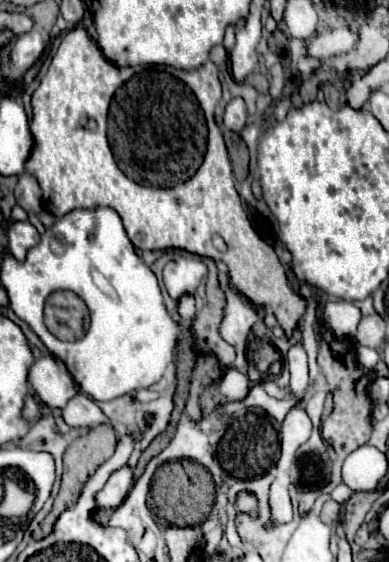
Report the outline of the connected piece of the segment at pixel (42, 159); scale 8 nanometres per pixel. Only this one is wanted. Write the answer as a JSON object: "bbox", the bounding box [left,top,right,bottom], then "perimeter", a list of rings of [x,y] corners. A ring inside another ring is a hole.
{"bbox":[27,27,305,337],"perimeter":[[[83,27],[71,29],[61,39],[47,75],[33,93],[33,119],[29,129],[33,131],[33,139],[37,139],[37,151],[33,151],[33,159],[29,159],[27,173],[39,181],[43,191],[43,207],[55,217],[61,217],[73,209],[111,207],[119,213],[131,243],[141,251],[179,247],[201,257],[223,261],[229,267],[229,277],[237,291],[241,291],[255,305],[271,307],[279,325],[285,329],[287,337],[291,337],[297,321],[305,313],[305,299],[291,291],[285,269],[273,247],[255,233],[245,209],[241,207],[239,193],[235,193],[231,161],[223,135],[213,117],[217,99],[221,99],[217,65],[207,61],[205,65],[190,71],[177,71],[172,67],[167,71],[191,87],[209,129],[205,159],[197,173],[185,181],[181,189],[153,189],[137,185],[117,167],[107,143],[107,111],[111,97],[129,77],[135,75],[135,69],[123,69],[109,63],[99,45]],[[83,115],[97,123],[95,131],[83,131],[79,123]],[[215,235],[223,237],[227,243],[225,251],[219,251],[213,245]]]}

